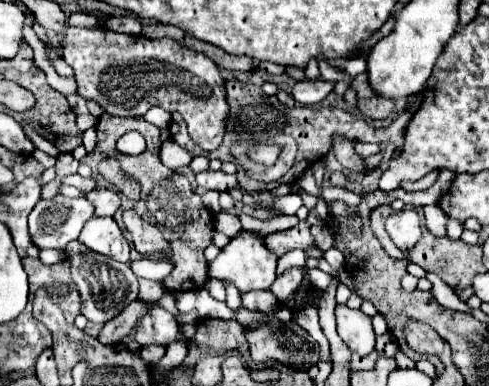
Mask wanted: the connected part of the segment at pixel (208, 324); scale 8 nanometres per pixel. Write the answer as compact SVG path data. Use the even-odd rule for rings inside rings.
M205 318L197 326L197 334L191 338L187 364L195 366L199 358L219 356L229 350L239 350L245 358L249 356L247 340L243 334L243 326L235 320L215 320Z

